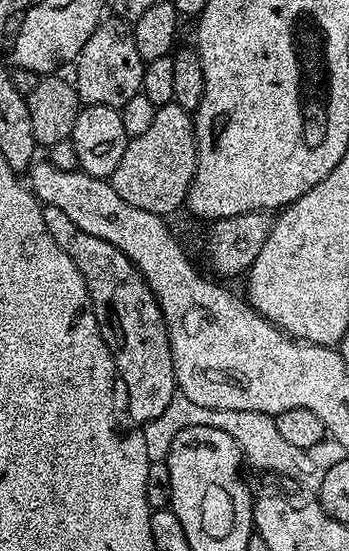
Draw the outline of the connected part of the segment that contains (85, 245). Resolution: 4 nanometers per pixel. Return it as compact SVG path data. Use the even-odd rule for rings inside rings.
M44 207L44 220L50 237L58 241L58 249L78 265L78 273L82 273L86 281L100 332L110 349L119 382L126 394L127 414L129 411L140 425L154 421L154 417L162 417L178 388L166 321L154 293L126 253L110 245L110 241L102 241L102 237L90 237L90 233L78 229L62 209Z

